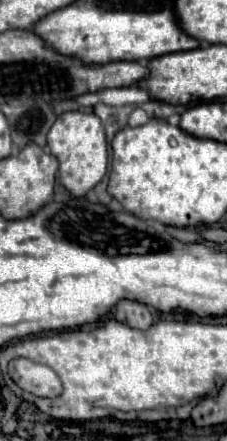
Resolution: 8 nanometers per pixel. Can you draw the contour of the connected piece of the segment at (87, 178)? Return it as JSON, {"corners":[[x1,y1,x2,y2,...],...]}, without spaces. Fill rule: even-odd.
{"corners":[[79,111,61,113,47,135,47,145,51,155,57,157,59,161,59,183,61,181,61,185,75,197,83,197,107,173,109,155,107,155,105,129,95,113,79,113]]}

